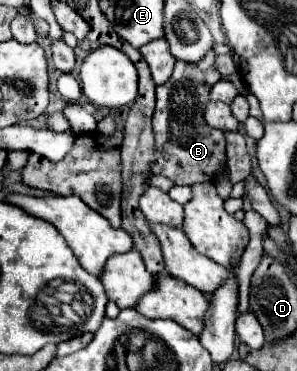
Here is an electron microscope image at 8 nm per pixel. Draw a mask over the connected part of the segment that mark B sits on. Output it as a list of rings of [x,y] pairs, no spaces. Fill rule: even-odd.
[[[209,49],[199,63],[177,59],[171,79],[163,85],[157,85],[157,109],[153,115],[157,161],[151,165],[151,171],[169,177],[175,185],[213,181],[217,167],[227,159],[223,131],[209,127],[205,121],[209,89],[221,79],[221,73],[215,67],[215,59],[215,49]],[[163,151],[169,155],[169,159],[163,157]]]

